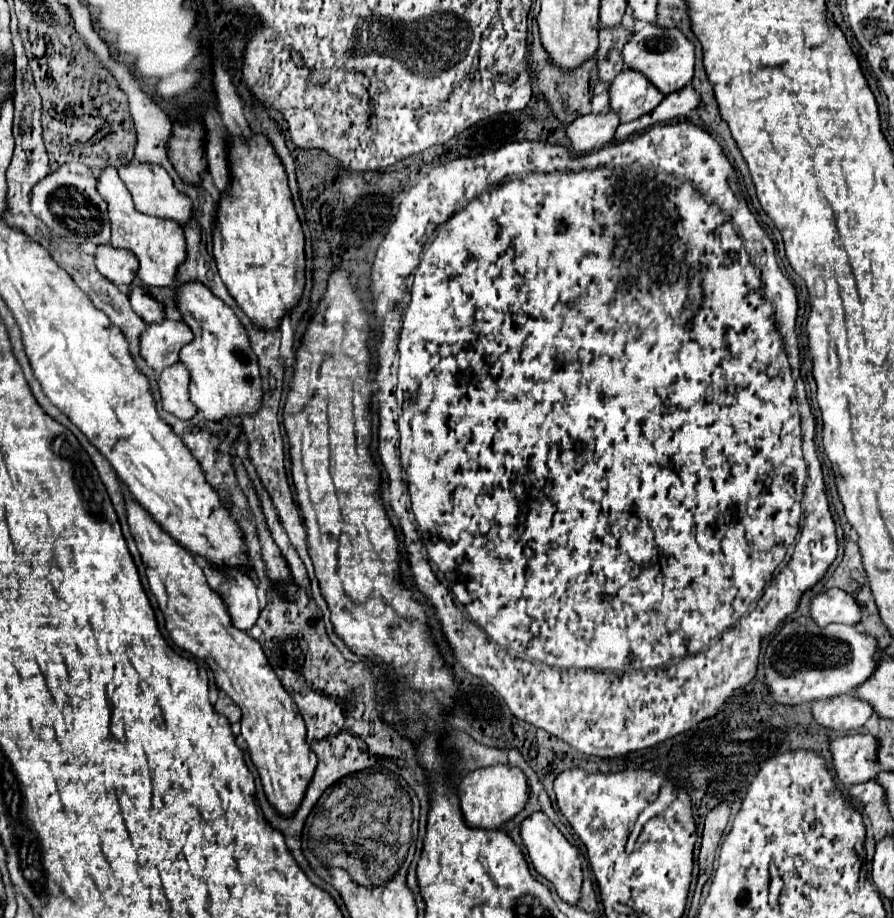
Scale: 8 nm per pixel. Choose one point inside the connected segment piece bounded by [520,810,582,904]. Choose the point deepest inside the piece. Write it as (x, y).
(554, 857)

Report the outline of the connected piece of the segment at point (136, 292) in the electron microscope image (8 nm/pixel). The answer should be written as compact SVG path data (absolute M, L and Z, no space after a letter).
M136 286L136 288L130 290L130 304L132 304L134 312L144 318L146 324L164 320L164 312L160 314L160 308L162 308L160 302L154 300L154 298L152 298L144 288L140 288L140 286Z

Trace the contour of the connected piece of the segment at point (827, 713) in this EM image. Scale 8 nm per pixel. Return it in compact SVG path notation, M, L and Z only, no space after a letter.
M840 694L834 698L814 700L812 702L812 718L830 730L852 730L866 724L866 720L874 714L872 706L860 698L850 694Z

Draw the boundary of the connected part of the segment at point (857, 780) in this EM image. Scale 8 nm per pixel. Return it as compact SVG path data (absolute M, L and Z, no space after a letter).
M846 734L830 740L834 774L842 786L862 784L876 776L876 738L872 734Z

